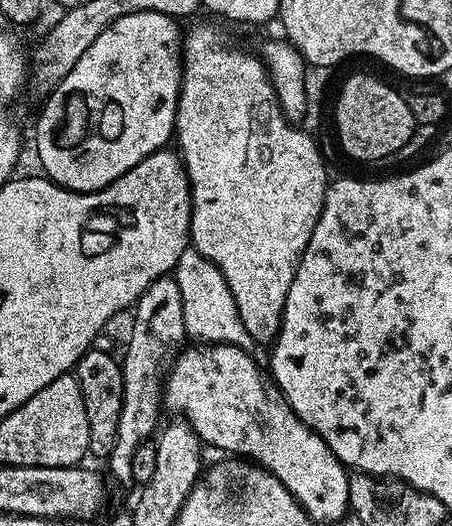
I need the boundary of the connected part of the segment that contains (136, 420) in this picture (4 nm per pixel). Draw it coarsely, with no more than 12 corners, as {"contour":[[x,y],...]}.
{"contour":[[152,281],[134,304],[120,359],[124,405],[108,460],[132,453],[159,430],[164,380],[188,339],[180,285]]}

